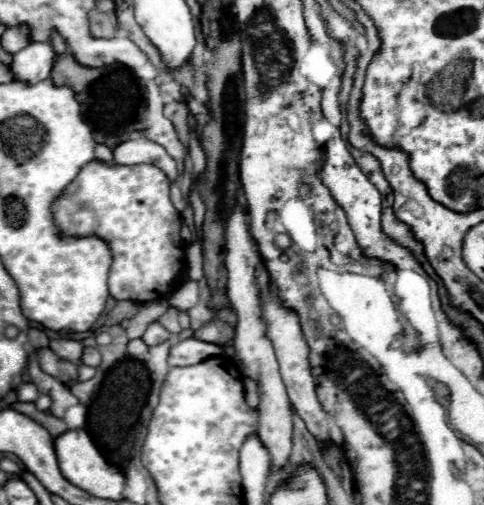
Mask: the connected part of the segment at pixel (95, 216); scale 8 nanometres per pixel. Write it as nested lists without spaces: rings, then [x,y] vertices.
[[[90,161],[80,169],[72,185],[56,197],[52,203],[52,217],[56,227],[66,237],[100,237],[108,241],[112,249],[112,267],[110,267],[110,295],[116,301],[136,301],[150,303],[156,299],[166,299],[180,283],[184,269],[184,243],[180,239],[182,217],[170,201],[170,181],[154,165],[116,165],[106,167],[100,161]]]

